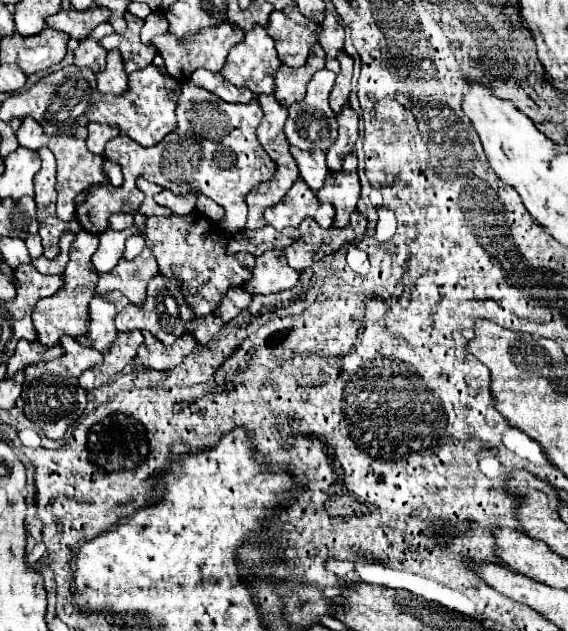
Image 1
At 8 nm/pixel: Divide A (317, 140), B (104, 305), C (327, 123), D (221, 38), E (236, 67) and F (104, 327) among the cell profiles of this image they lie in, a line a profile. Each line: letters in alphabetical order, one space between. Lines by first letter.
A C
B F
D
E

